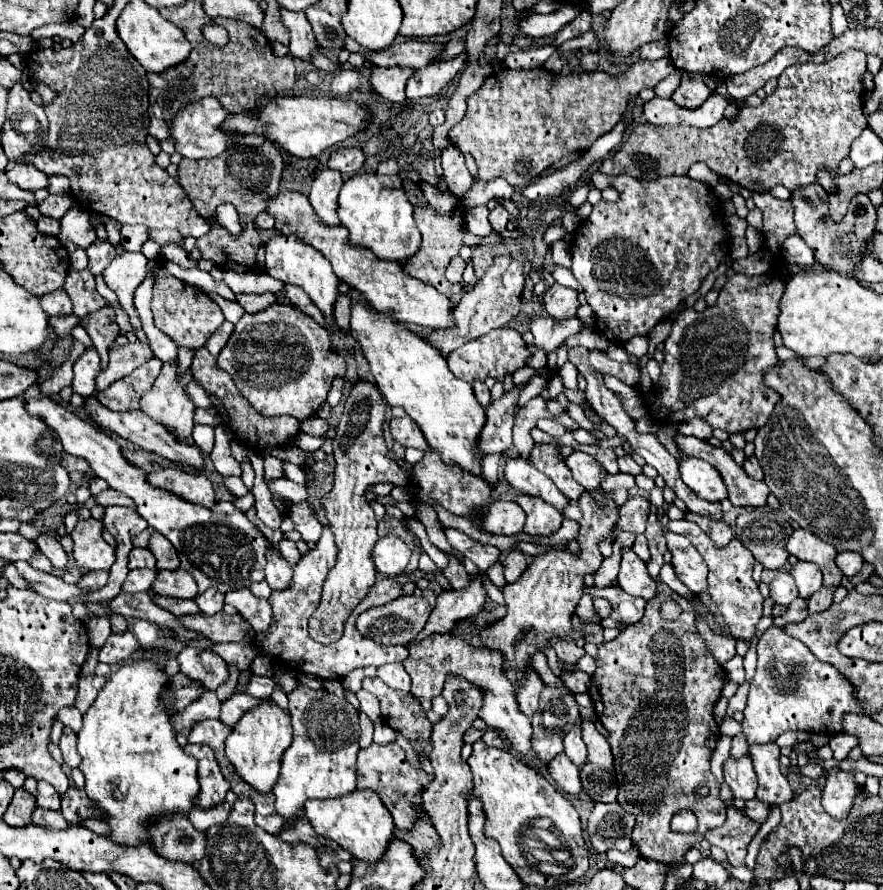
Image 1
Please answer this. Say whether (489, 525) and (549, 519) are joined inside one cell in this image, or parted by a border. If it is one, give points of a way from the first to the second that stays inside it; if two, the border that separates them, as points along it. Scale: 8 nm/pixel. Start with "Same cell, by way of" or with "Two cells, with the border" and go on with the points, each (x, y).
Two cells, with the border (514, 500), (515, 502), (517, 502), (519, 506), (521, 506), (521, 508), (525, 511), (526, 514), (525, 527), (523, 528), (522, 533)

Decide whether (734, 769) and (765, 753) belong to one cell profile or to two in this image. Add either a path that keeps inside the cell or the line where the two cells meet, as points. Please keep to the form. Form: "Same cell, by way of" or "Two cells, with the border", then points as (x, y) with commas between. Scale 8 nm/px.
Two cells, with the border (749, 755), (751, 757), (752, 765), (755, 769), (755, 774), (758, 780), (756, 798)

